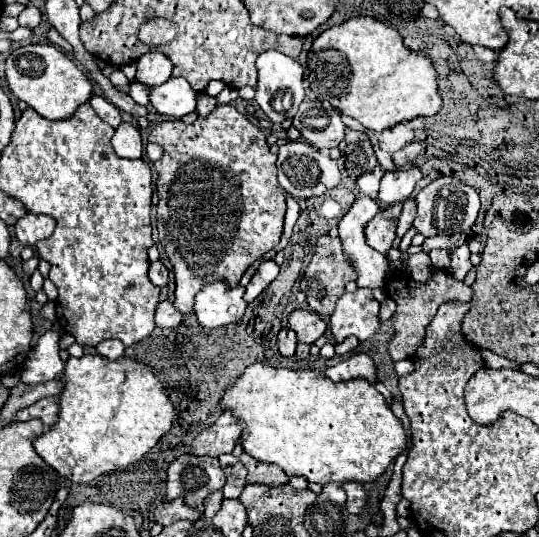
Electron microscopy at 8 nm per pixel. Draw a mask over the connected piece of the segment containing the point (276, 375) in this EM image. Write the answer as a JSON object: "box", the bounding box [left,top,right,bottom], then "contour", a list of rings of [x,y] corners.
{"box":[221,363,409,485],"contour":[[[253,363],[235,381],[235,385],[225,391],[221,405],[225,411],[231,411],[239,421],[247,425],[241,437],[245,453],[253,455],[259,461],[279,465],[289,477],[301,475],[309,483],[327,485],[345,481],[377,481],[393,463],[393,459],[409,449],[409,437],[403,429],[403,423],[393,415],[385,397],[361,377],[353,381],[333,383],[325,377],[317,377],[315,371],[309,369],[293,371],[275,369],[265,363]]]}

